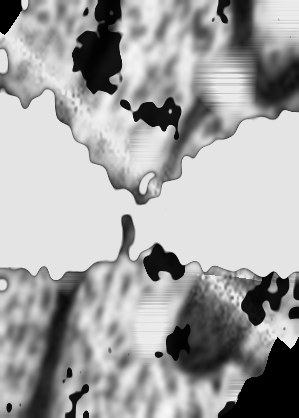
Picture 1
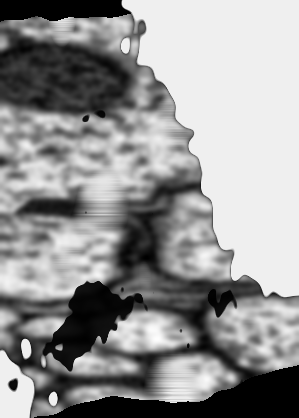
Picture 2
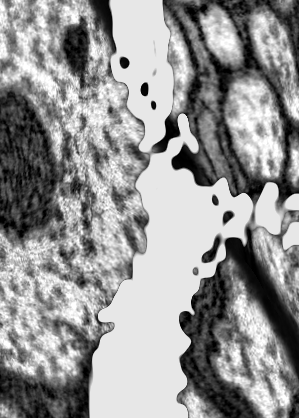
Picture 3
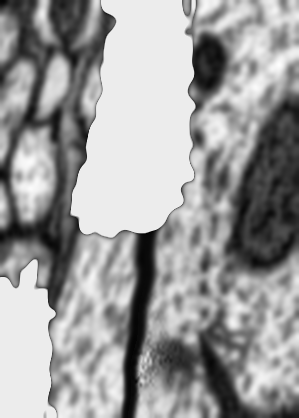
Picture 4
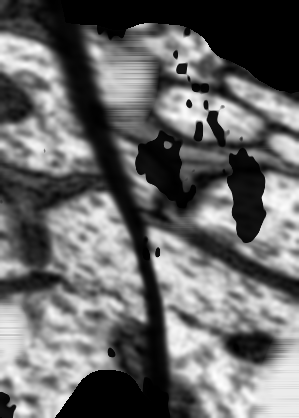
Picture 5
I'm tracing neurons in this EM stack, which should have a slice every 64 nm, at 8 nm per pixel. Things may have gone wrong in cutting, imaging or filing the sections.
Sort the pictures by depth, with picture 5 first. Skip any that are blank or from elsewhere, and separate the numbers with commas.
5, 4, 3, 2, 1

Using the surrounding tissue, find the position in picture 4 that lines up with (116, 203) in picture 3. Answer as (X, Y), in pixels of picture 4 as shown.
(170, 229)

